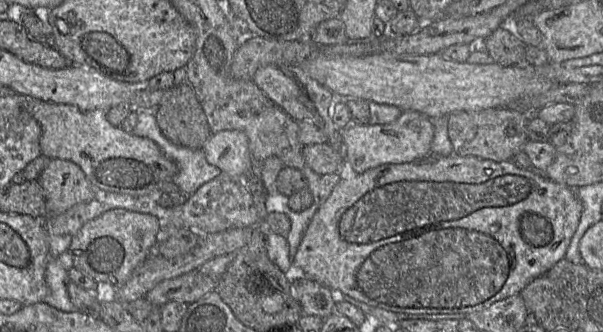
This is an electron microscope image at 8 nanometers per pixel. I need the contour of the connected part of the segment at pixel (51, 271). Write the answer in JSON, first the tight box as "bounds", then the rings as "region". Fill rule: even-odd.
{"bounds":[42,252,78,313],"region":[[[67,252],[60,257],[50,257],[45,271],[48,293],[42,302],[62,312],[71,313],[78,309],[71,302],[68,291]]]}

